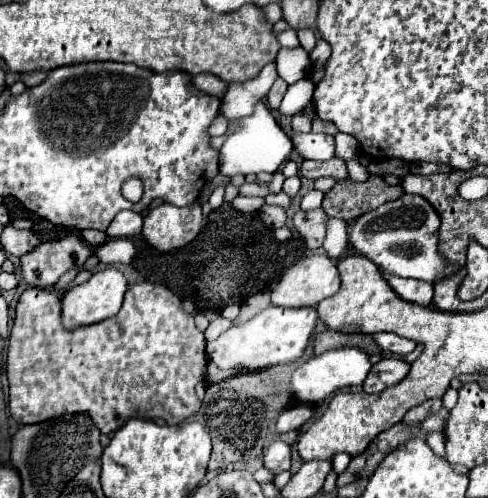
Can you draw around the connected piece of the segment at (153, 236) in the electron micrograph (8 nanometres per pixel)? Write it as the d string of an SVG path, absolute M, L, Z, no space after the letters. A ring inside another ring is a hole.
M164 203L156 209L150 209L144 217L142 237L158 251L168 253L172 249L188 245L202 225L202 209L198 203L188 207L174 207Z

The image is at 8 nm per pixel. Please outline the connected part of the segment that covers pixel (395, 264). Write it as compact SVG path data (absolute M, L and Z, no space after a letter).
M406 193L400 199L354 219L348 241L354 249L388 273L428 281L434 285L446 277L452 277L460 269L458 265L442 259L442 253L438 251L438 229L440 215L434 211L434 207L424 197Z

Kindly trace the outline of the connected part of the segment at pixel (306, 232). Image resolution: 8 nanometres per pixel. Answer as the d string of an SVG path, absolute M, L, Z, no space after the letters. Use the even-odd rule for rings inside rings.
M322 209L314 211L298 211L294 215L294 227L304 237L308 249L320 249L326 237L326 221L328 215Z

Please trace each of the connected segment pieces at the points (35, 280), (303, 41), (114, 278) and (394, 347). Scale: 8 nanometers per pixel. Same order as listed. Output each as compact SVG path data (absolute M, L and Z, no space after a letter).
M68 235L62 241L42 243L34 251L20 257L22 275L30 287L48 289L68 269L82 269L84 261L92 255L92 249L76 235Z
M300 29L298 31L298 39L300 39L300 45L310 53L314 47L316 47L316 35L312 29Z
M116 267L102 269L102 271L94 273L86 283L82 283L74 289L68 289L62 297L62 319L64 319L66 329L74 329L76 325L92 325L92 323L104 321L108 317L114 317L122 307L126 289L128 289L126 277Z
M376 333L374 335L374 341L384 349L384 351L390 351L390 353L396 353L396 355L408 355L414 351L416 343L412 339L406 339L406 337L400 337L400 335L394 335L394 333Z

